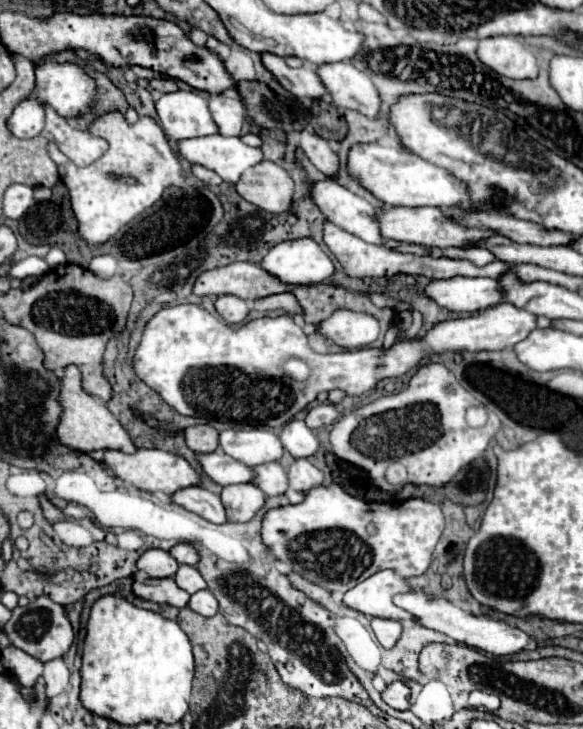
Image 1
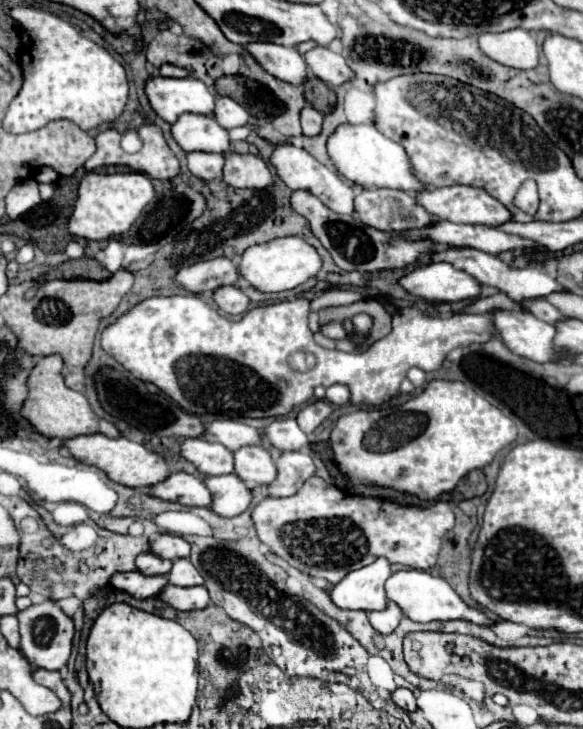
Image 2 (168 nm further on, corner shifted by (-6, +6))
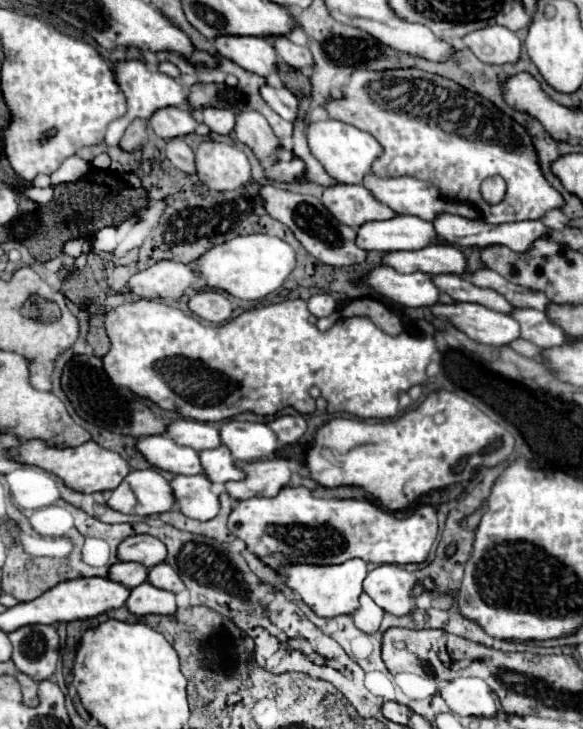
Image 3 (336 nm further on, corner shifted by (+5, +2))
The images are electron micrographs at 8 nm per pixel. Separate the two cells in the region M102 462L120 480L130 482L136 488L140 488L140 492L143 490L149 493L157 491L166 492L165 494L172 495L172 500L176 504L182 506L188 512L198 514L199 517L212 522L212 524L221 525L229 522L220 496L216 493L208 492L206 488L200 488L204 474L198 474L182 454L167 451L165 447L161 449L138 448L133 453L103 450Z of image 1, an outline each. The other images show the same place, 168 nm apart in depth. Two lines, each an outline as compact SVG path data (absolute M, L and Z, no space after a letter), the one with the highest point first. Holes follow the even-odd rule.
M138 448L133 453L119 452L118 450L103 450L102 462L108 466L111 472L114 472L120 480L134 484L140 488L140 492L166 492L165 494L173 495L178 490L190 488L191 486L200 486L202 477L191 466L190 462L179 453L167 451L167 449L148 449Z
M200 486L183 488L183 490L178 490L172 495L172 500L188 512L198 514L199 517L212 522L212 524L221 525L229 522L220 496L208 492L206 488L200 488Z

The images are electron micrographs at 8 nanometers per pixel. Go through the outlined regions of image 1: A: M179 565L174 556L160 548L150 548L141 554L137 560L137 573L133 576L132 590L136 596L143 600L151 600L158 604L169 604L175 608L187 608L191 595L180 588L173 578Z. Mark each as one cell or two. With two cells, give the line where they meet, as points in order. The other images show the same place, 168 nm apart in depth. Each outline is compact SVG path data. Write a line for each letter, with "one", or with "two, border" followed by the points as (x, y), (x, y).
A: two, border (138, 570), (149, 577), (172, 577)

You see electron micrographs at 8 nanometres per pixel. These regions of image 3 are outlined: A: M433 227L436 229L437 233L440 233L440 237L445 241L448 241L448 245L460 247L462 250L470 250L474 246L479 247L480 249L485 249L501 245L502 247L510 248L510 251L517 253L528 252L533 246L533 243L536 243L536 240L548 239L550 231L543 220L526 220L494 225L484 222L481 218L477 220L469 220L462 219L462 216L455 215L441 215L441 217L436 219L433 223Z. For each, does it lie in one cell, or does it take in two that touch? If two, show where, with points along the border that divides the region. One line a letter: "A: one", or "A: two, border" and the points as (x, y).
A: one

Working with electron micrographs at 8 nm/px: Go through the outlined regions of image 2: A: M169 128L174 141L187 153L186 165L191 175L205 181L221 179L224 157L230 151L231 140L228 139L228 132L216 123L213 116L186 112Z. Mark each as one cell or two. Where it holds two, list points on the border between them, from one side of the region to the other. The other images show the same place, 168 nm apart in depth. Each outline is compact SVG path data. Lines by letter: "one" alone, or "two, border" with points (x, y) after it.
A: two, border (187, 153), (189, 151), (201, 150), (213, 151), (224, 155)

